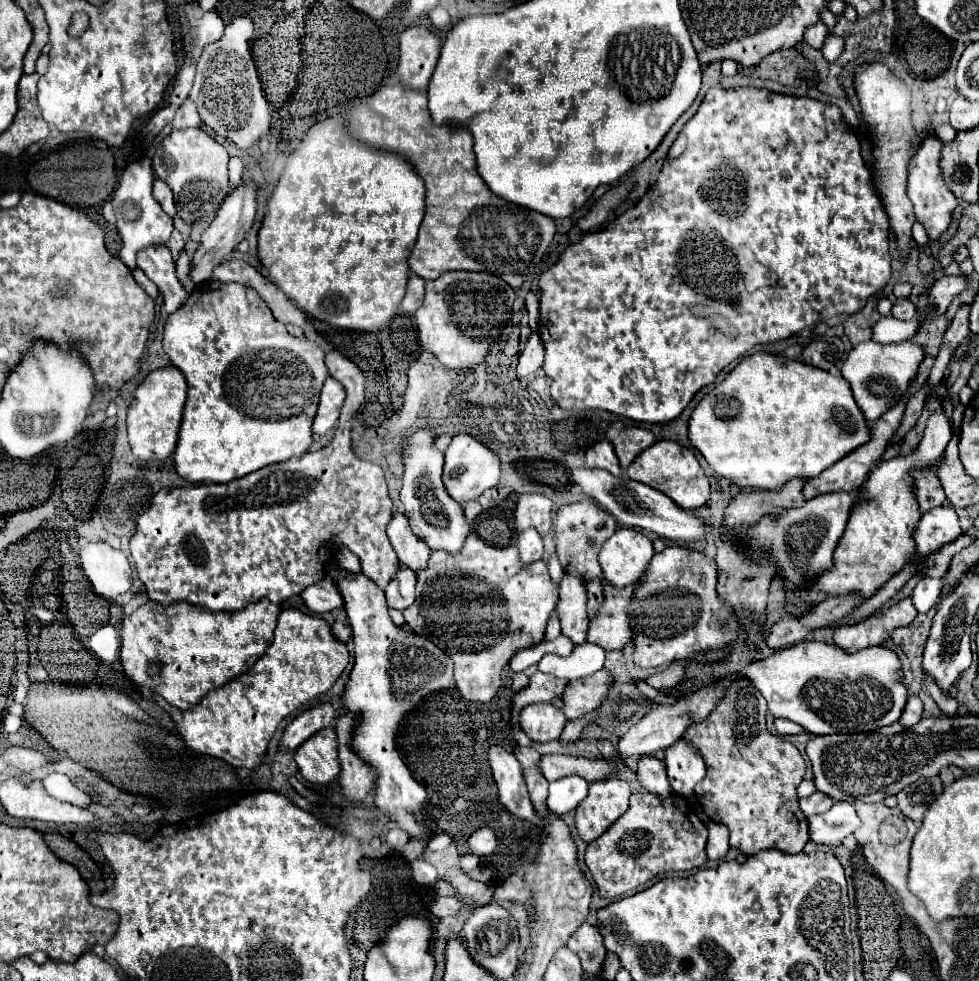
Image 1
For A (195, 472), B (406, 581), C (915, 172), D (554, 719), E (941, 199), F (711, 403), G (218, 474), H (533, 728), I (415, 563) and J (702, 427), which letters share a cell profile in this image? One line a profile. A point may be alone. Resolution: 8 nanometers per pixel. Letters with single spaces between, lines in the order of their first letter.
A G
B
C E
D H
F J
I

